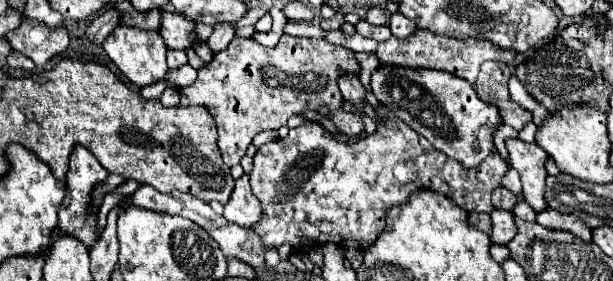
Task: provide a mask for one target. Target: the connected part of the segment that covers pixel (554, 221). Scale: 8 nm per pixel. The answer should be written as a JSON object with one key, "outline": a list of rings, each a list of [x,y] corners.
{"outline":[[[547,208],[537,216],[537,222],[551,230],[567,230],[567,232],[575,234],[577,238],[581,238],[583,242],[591,242],[591,228],[583,226],[583,222],[571,214],[561,214],[557,210]]]}

